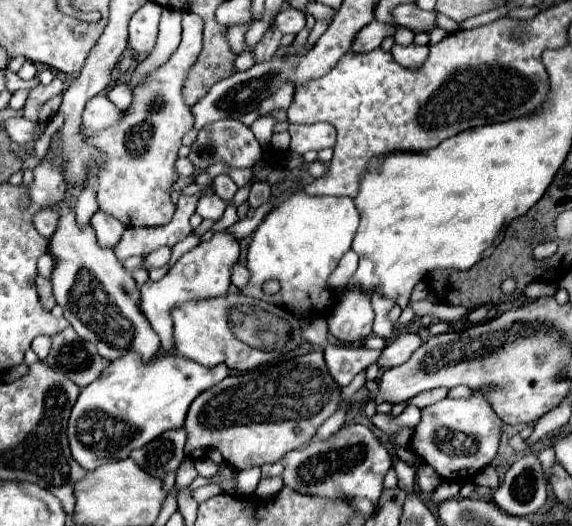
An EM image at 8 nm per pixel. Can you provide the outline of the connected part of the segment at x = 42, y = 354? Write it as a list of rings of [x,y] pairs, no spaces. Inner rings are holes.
[[[35,337],[33,343],[31,343],[31,349],[39,355],[39,359],[45,359],[49,355],[49,349],[51,349],[51,337]]]

